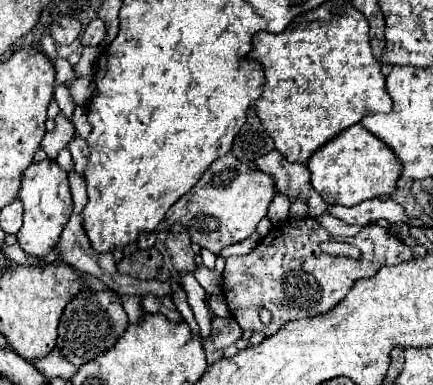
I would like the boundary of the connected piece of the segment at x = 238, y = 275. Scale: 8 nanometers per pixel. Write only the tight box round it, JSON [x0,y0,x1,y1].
[222,217,412,335]

